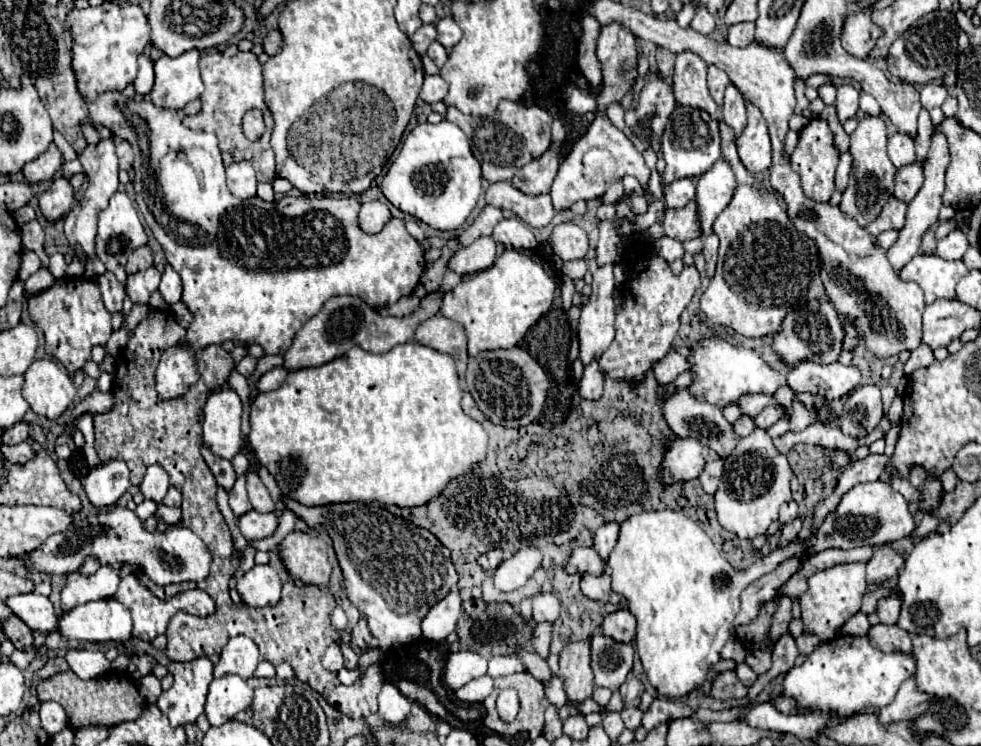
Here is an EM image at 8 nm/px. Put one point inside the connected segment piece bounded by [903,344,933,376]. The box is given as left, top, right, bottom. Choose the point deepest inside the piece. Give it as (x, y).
(923, 356)

